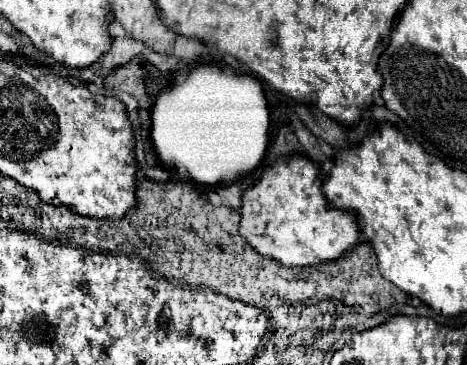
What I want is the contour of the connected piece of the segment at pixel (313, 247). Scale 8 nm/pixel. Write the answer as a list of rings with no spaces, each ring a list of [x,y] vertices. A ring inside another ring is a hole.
[[[286,154],[280,156],[272,166],[262,172],[262,178],[244,190],[242,194],[242,220],[240,220],[240,236],[264,258],[276,260],[284,266],[316,266],[326,260],[338,260],[346,252],[350,252],[358,244],[358,224],[356,216],[350,212],[342,212],[326,204],[322,196],[322,180],[318,166],[302,156],[302,154]]]

